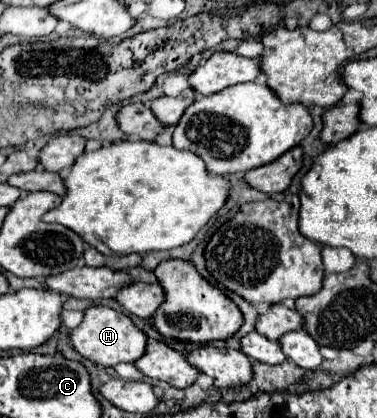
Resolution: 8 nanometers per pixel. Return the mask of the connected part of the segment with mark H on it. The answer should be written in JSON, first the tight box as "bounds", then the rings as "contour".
{"bounds":[71,305,147,367],"contour":[[[93,305],[85,311],[83,323],[71,331],[71,341],[73,341],[73,347],[83,357],[103,367],[115,367],[121,361],[135,363],[139,357],[145,355],[145,349],[147,349],[147,335],[131,321],[131,317],[105,305]]]}

